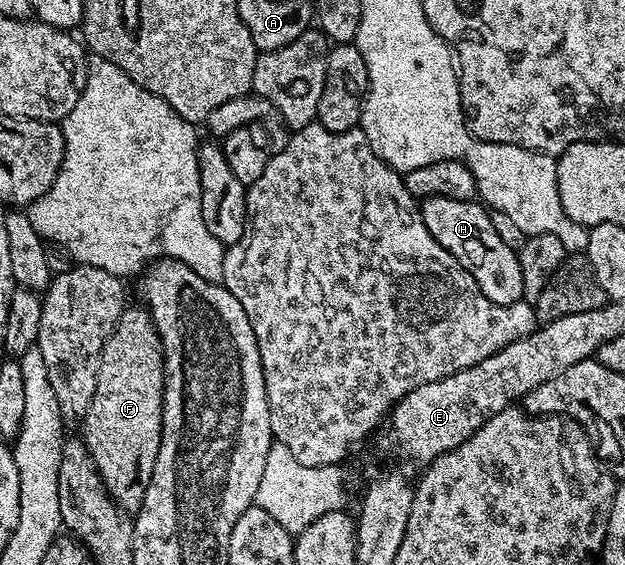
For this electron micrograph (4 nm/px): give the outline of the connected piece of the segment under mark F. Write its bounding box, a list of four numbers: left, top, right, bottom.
[82,307,164,514]

